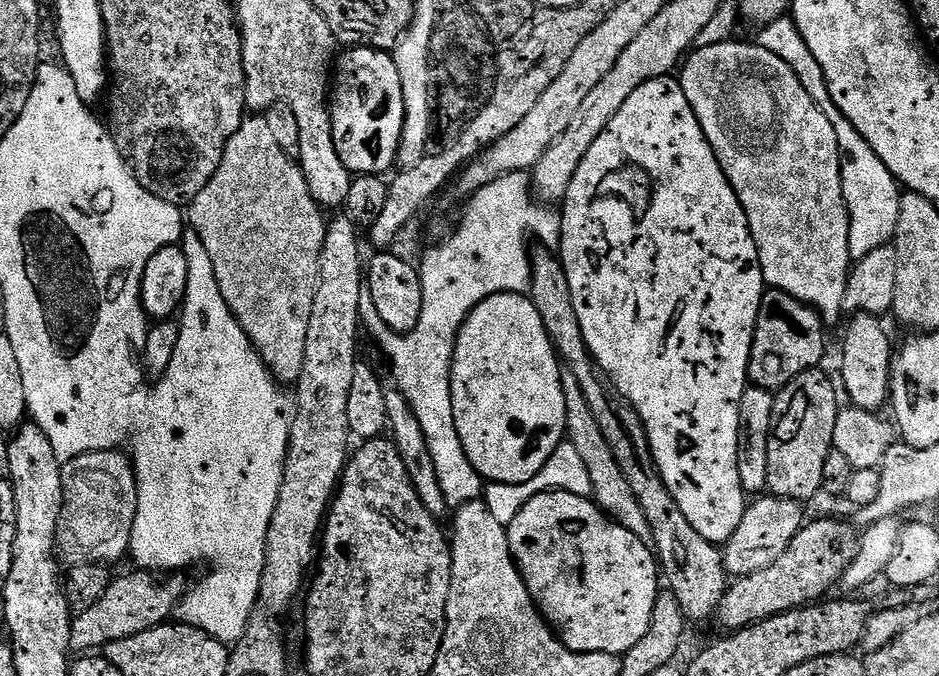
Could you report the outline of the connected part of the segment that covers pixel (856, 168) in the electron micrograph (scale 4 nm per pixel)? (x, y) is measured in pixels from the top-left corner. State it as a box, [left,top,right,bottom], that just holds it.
[758,15,901,261]

